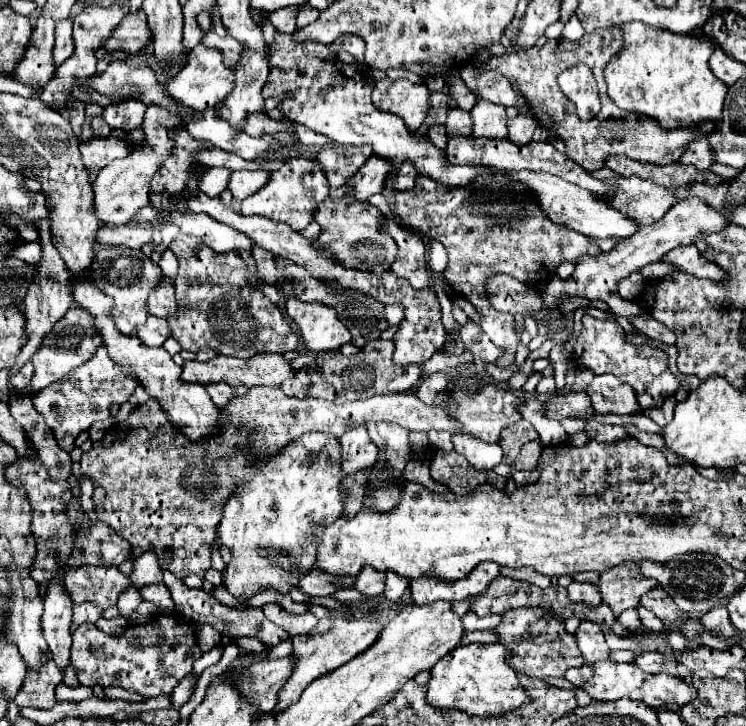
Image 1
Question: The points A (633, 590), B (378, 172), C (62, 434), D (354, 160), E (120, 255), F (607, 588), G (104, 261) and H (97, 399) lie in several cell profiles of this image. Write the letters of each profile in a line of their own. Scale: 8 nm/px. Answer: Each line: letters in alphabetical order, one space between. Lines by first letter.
A F
B
C H
D
E G

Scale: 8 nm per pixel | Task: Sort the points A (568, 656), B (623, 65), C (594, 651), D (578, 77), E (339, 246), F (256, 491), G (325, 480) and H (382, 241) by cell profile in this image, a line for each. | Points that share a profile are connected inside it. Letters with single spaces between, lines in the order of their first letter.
A
B
C
D
E H
F G

